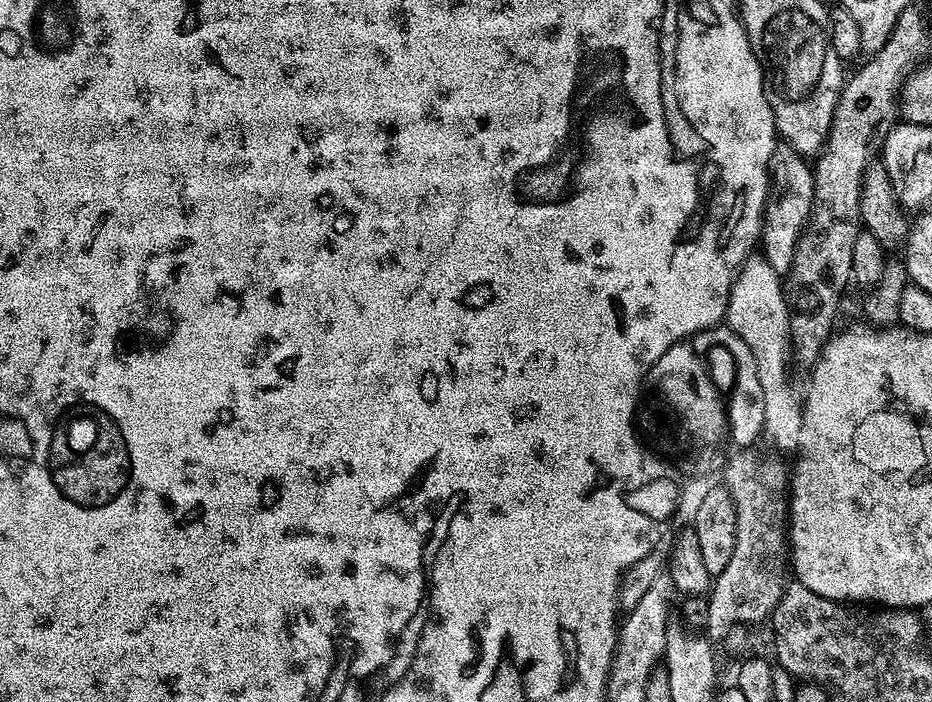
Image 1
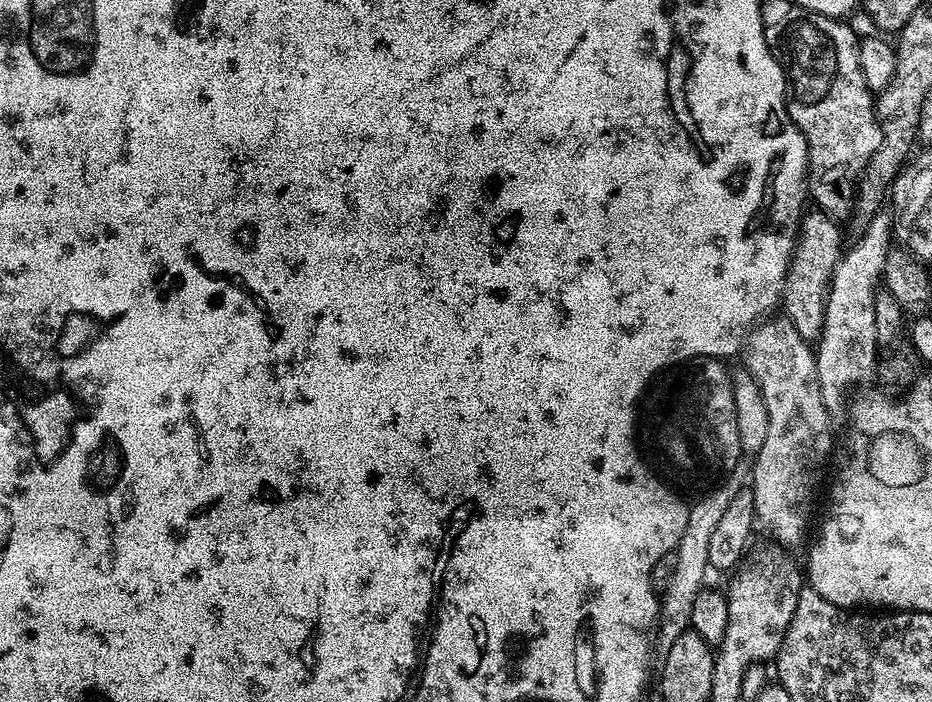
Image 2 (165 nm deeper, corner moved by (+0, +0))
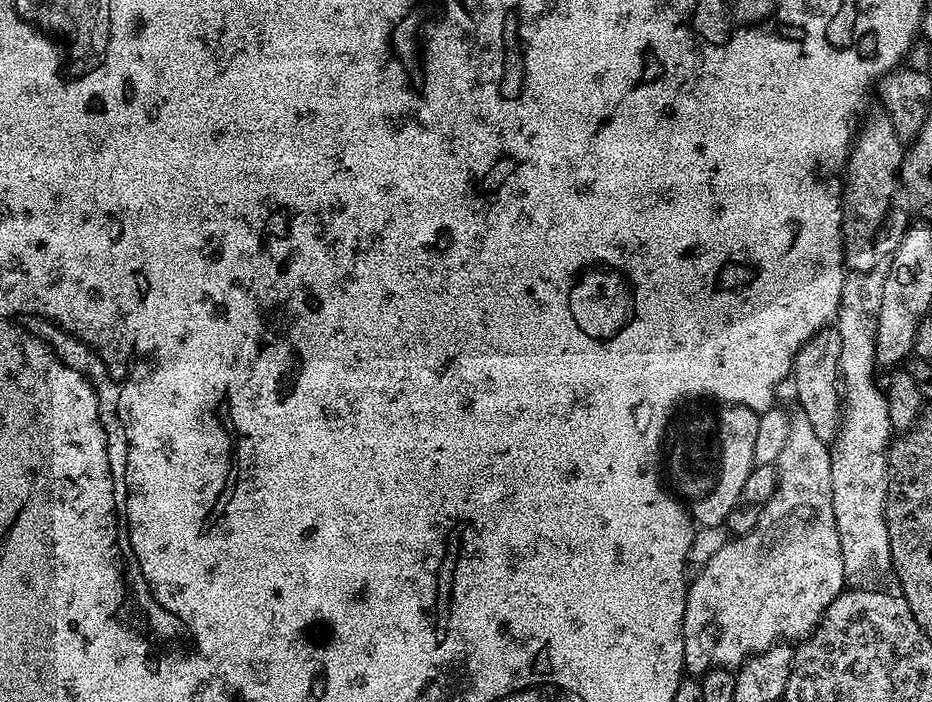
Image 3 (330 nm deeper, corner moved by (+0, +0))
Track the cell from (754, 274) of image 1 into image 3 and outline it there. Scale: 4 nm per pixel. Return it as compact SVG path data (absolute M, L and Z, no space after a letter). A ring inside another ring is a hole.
M802 414L793 415L791 417L790 434L786 441L786 446L783 447L781 456L777 458L775 462L776 489L770 498L770 502L766 502L766 506L762 510L762 514L758 518L758 522L754 526L754 530L750 530L750 534L746 534L745 536L738 536L729 539L727 543L725 543L724 548L722 550L718 550L718 554L714 554L714 558L710 558L710 562L706 562L706 566L695 573L696 577L691 577L688 586L688 597L686 598L686 610L684 611L684 666L689 677L700 678L705 672L709 672L711 668L728 668L736 670L739 669L740 665L743 664L745 660L749 660L751 656L758 656L761 652L770 650L776 644L781 642L803 642L807 640L808 637L812 635L812 631L820 627L820 621L823 620L824 612L827 611L830 604L840 596L841 592L845 591L846 581L844 579L844 567L842 566L842 549L839 546L838 524L834 520L833 499L831 497L831 460L832 454L829 445L822 438L818 438L818 434L814 434L814 426L810 426L810 422Z

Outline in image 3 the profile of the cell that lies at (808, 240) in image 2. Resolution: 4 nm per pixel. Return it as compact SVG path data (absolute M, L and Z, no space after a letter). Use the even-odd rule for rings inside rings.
M835 326L823 328L811 340L798 350L792 363L791 383L796 383L796 400L800 403L799 411L814 426L814 434L826 442L836 439L840 429L842 397L839 370L839 359L842 351L842 340Z

